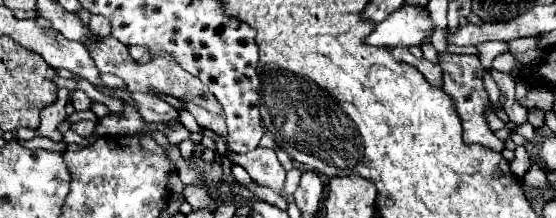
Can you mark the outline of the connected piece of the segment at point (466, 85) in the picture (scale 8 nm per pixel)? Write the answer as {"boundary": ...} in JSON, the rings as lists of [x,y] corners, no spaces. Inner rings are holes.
{"boundary":[[[442,52],[438,54],[438,64],[444,72],[444,90],[446,94],[456,102],[456,112],[462,118],[462,126],[464,126],[464,140],[466,144],[482,144],[494,152],[502,152],[504,150],[504,142],[498,140],[494,136],[494,132],[488,128],[486,116],[484,112],[490,112],[490,100],[488,94],[484,90],[484,68],[480,63],[478,56],[462,56],[462,54],[450,54],[450,52]]]}

